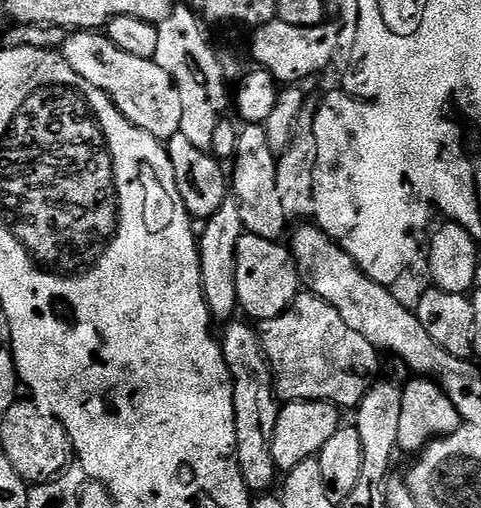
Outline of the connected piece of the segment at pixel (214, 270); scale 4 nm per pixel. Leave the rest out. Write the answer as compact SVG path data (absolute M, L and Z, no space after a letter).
M234 198L224 202L213 215L206 217L205 232L198 236L199 265L201 266L201 286L207 309L211 312L212 321L227 322L239 308L237 298L237 242L245 235L241 222L239 204Z

